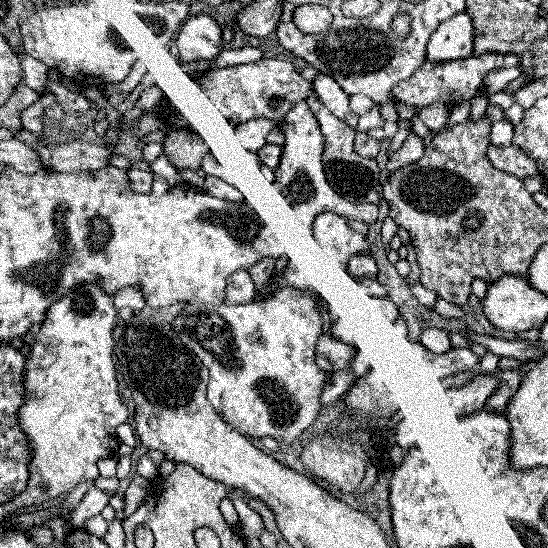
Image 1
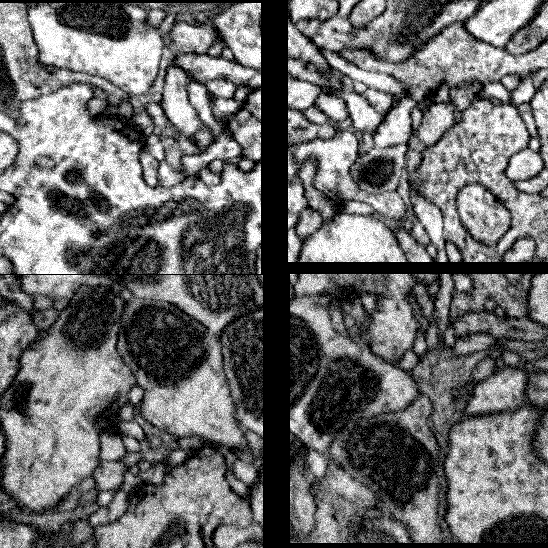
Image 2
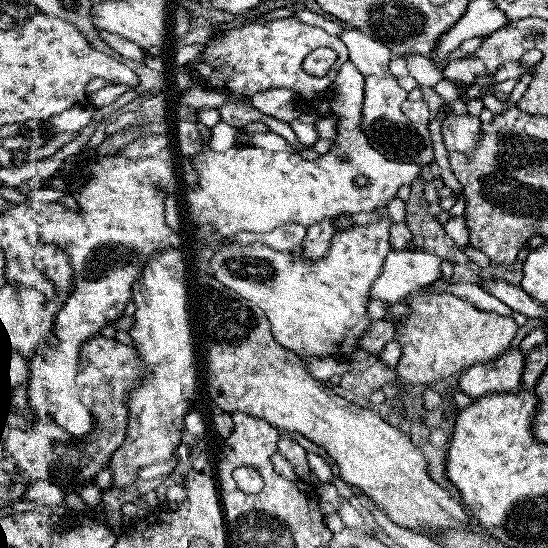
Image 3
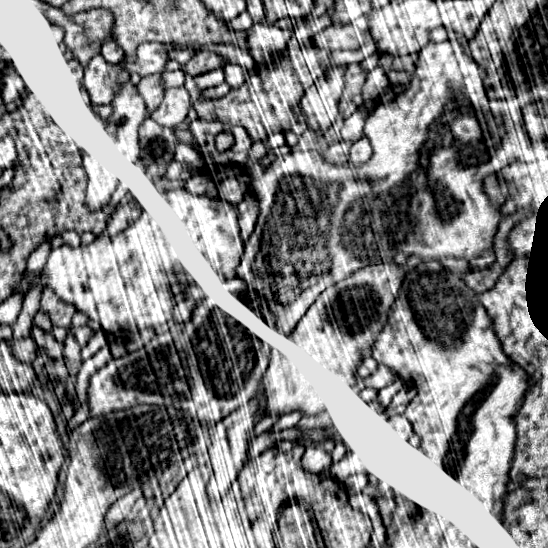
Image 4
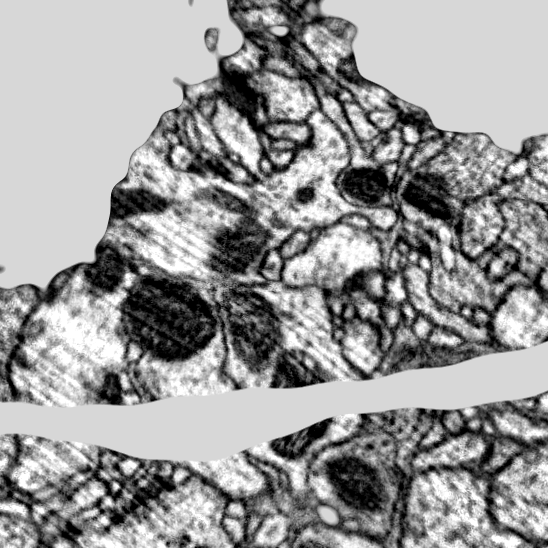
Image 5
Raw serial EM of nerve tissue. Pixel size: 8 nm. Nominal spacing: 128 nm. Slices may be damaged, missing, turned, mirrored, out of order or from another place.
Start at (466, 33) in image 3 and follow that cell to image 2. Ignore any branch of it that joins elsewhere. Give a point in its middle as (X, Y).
(496, 23)

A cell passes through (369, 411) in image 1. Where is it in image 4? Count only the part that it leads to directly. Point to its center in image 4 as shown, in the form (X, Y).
(25, 350)

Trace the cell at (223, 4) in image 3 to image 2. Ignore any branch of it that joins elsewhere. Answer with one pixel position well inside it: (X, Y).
(176, 105)

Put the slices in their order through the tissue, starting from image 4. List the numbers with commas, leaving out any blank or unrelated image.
4, 2, 5, 1, 3

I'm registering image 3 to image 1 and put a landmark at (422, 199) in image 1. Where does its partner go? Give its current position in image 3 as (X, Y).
(475, 158)

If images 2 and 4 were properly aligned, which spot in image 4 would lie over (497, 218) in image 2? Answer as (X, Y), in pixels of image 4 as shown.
(28, 199)

